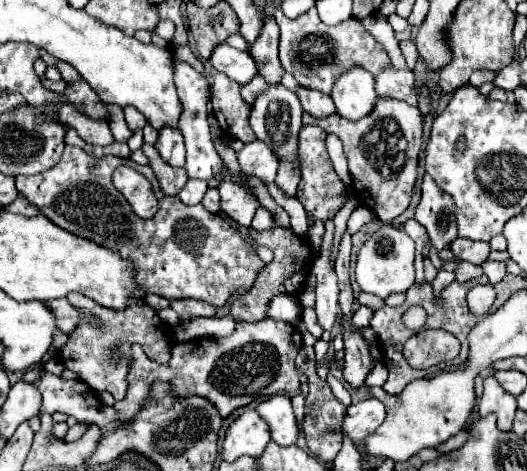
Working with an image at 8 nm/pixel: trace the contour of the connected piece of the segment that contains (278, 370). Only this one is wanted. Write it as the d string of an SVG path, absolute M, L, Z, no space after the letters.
M262 320L256 324L236 322L236 330L226 338L194 338L190 342L176 344L172 358L164 364L150 360L140 346L132 346L134 362L128 374L128 394L122 402L116 402L122 420L132 418L146 402L150 386L156 380L172 382L178 396L204 396L226 418L234 410L248 406L262 396L274 396L284 392L296 392L300 388L298 372L294 366L296 354L302 348L302 338L296 326L276 320Z

